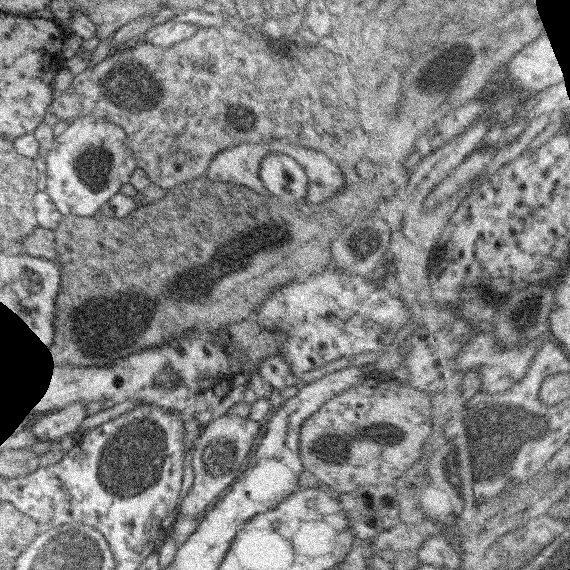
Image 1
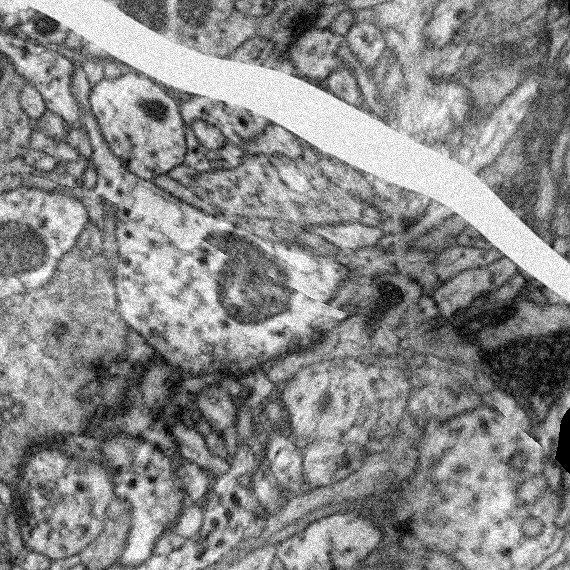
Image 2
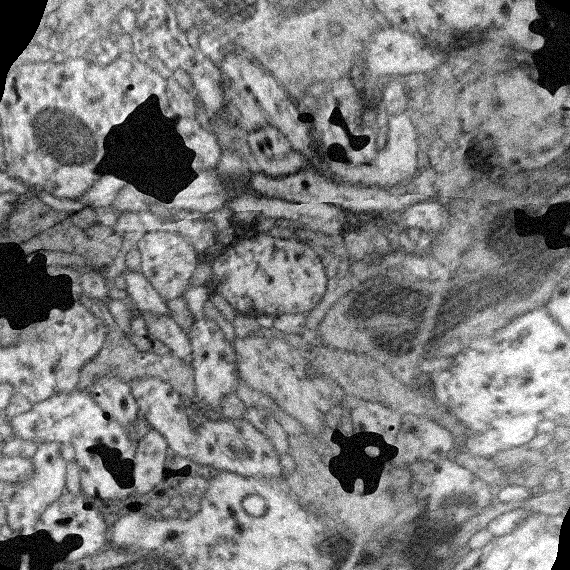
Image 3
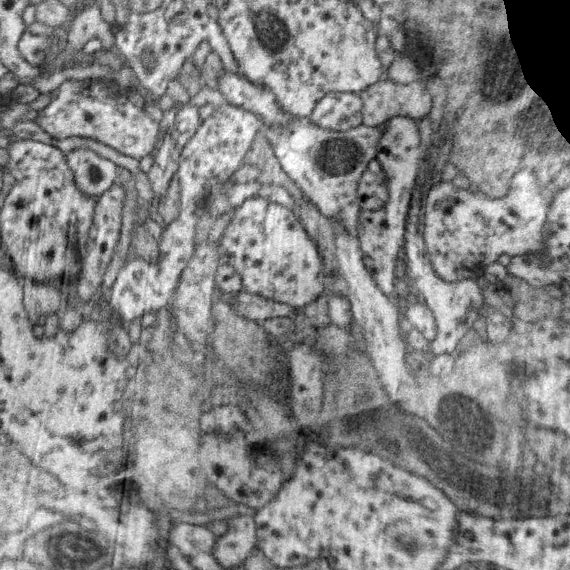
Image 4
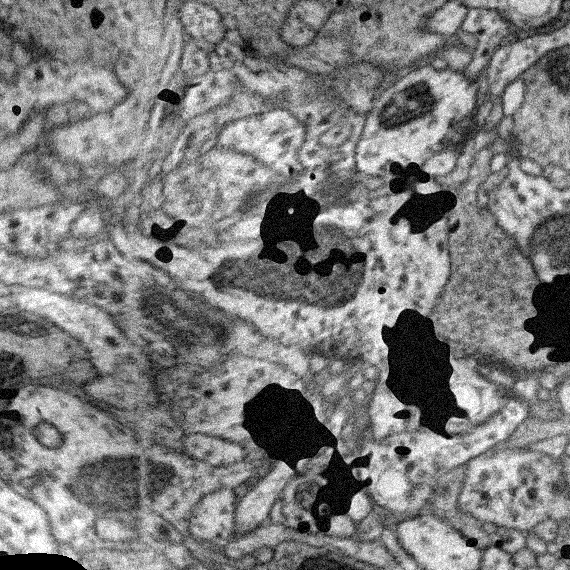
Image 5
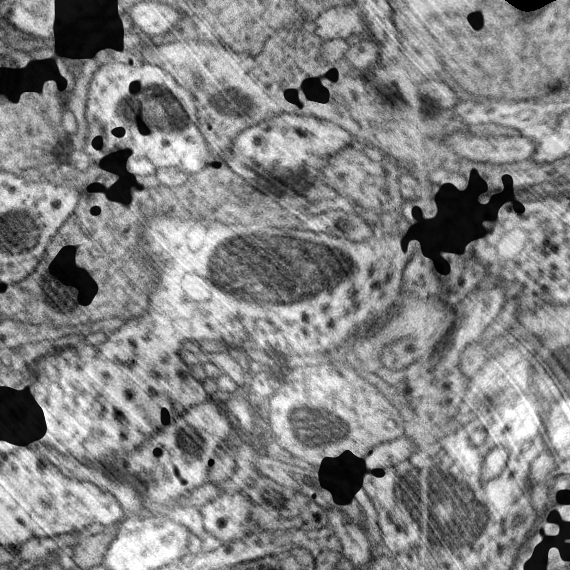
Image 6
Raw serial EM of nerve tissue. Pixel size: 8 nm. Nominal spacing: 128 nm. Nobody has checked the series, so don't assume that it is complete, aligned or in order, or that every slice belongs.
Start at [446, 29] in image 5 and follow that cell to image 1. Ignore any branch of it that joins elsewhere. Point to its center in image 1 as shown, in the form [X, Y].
[169, 34]

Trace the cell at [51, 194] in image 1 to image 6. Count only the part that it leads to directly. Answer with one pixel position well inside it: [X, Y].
[129, 113]

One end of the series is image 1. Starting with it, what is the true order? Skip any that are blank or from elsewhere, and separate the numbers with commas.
1, 6, 5, 2, 3, 4

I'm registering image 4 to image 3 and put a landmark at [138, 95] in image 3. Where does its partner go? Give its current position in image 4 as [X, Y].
[336, 60]

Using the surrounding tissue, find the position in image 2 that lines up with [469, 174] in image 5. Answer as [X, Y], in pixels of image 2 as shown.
[75, 174]

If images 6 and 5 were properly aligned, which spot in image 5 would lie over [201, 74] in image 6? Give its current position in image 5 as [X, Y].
[376, 78]

